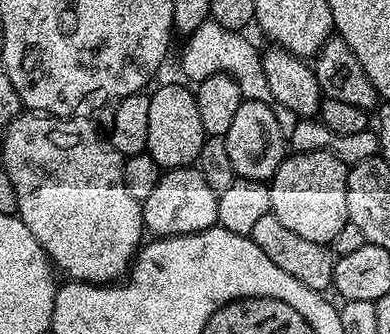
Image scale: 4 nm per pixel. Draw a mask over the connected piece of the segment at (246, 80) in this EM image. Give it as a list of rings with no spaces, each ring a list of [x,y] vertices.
[[[208,20],[196,28],[185,39],[186,47],[182,50],[182,70],[197,84],[213,74],[227,74],[236,80],[243,99],[273,103],[274,97],[268,88],[268,79],[264,77],[262,54],[246,39],[245,33],[229,30],[213,20]]]

